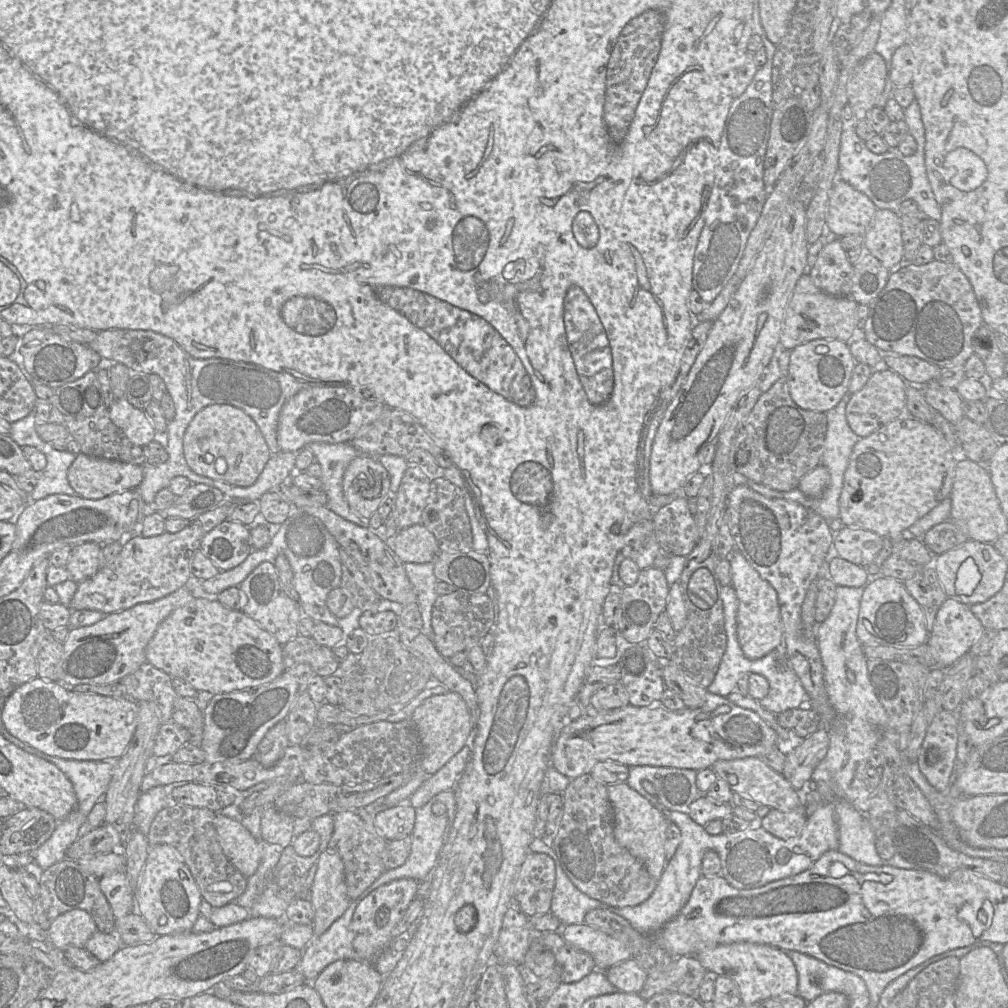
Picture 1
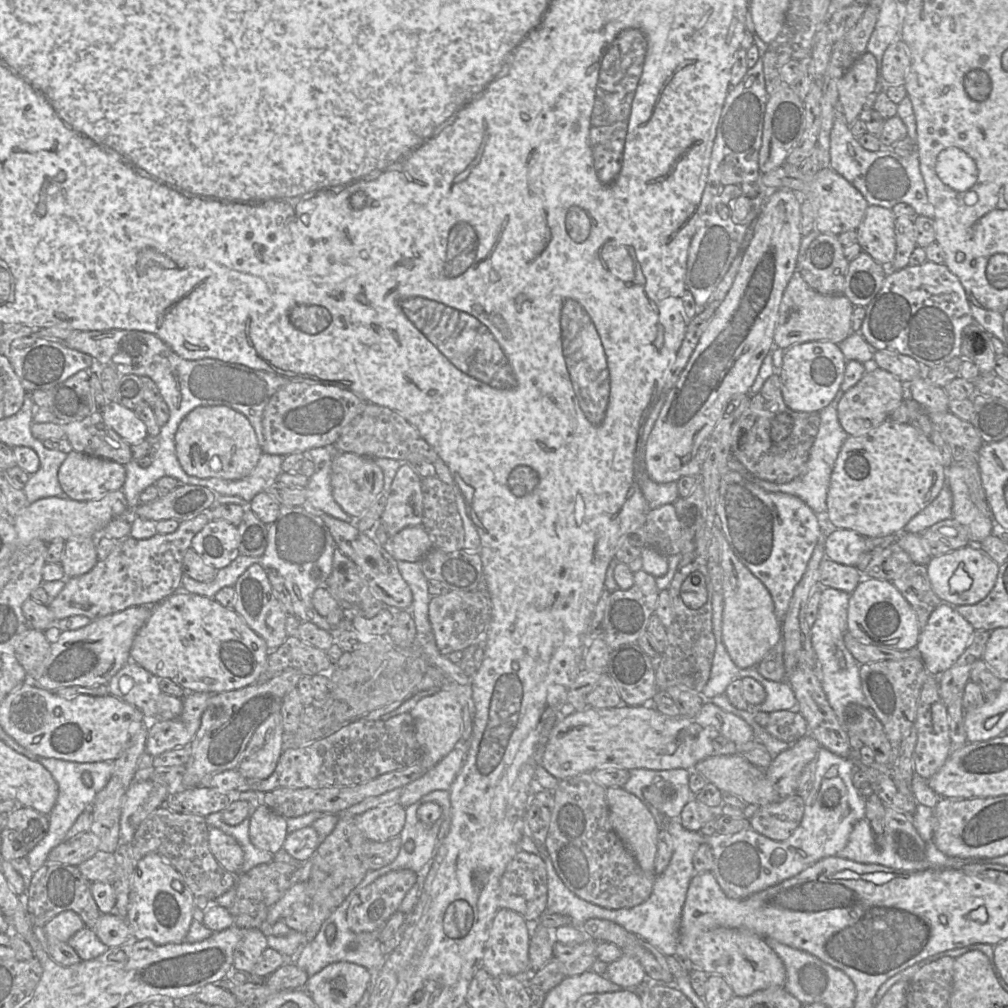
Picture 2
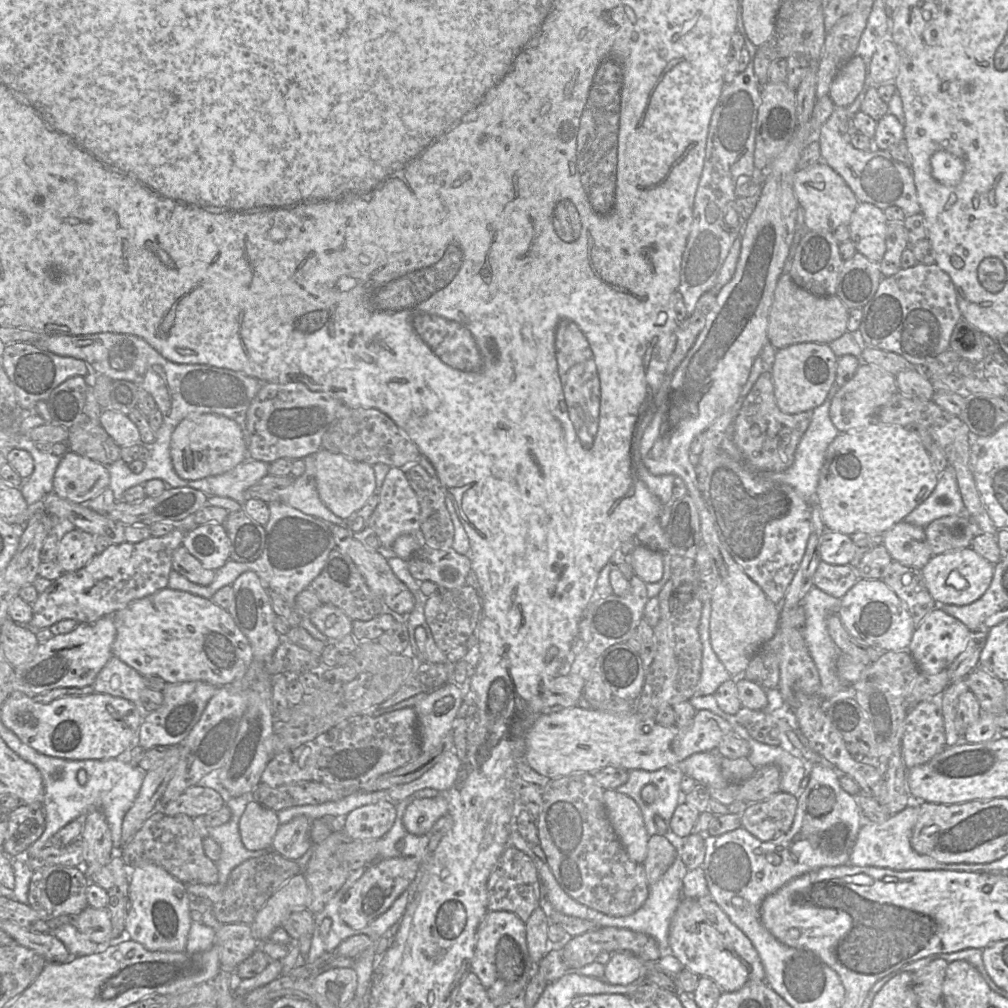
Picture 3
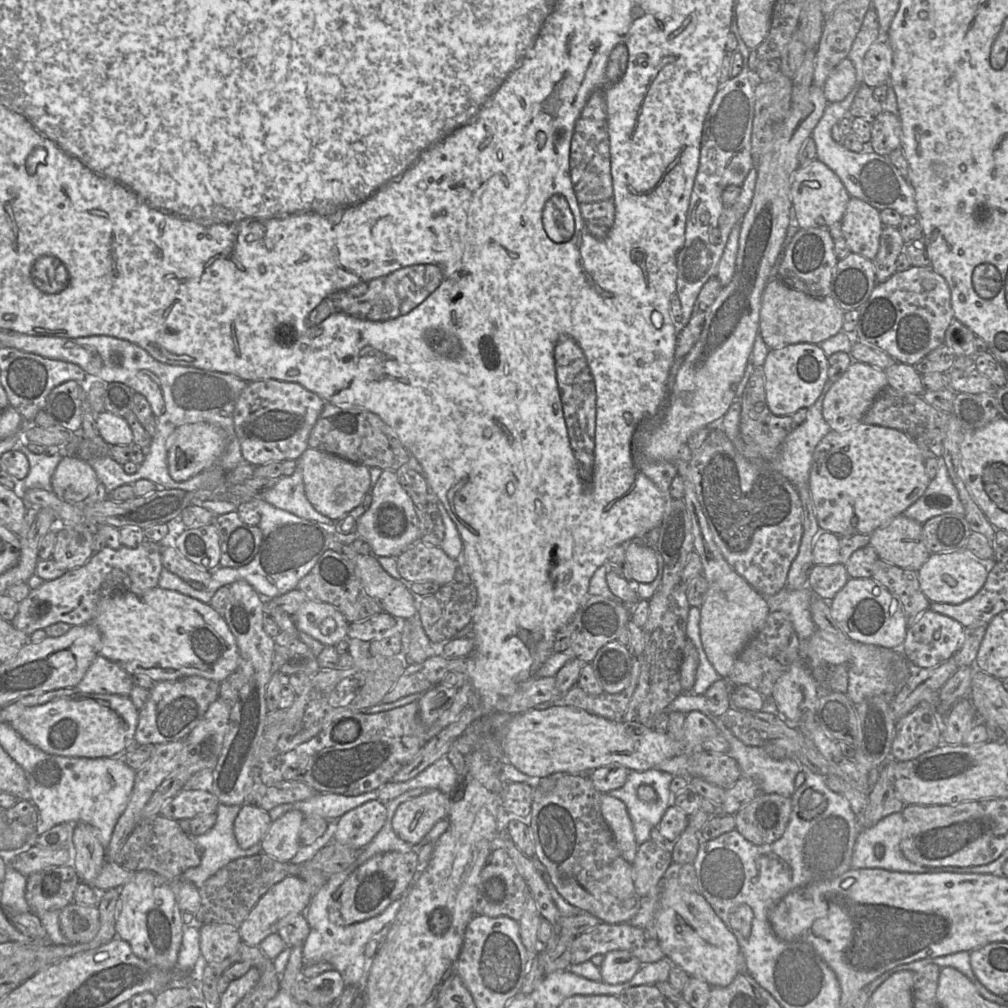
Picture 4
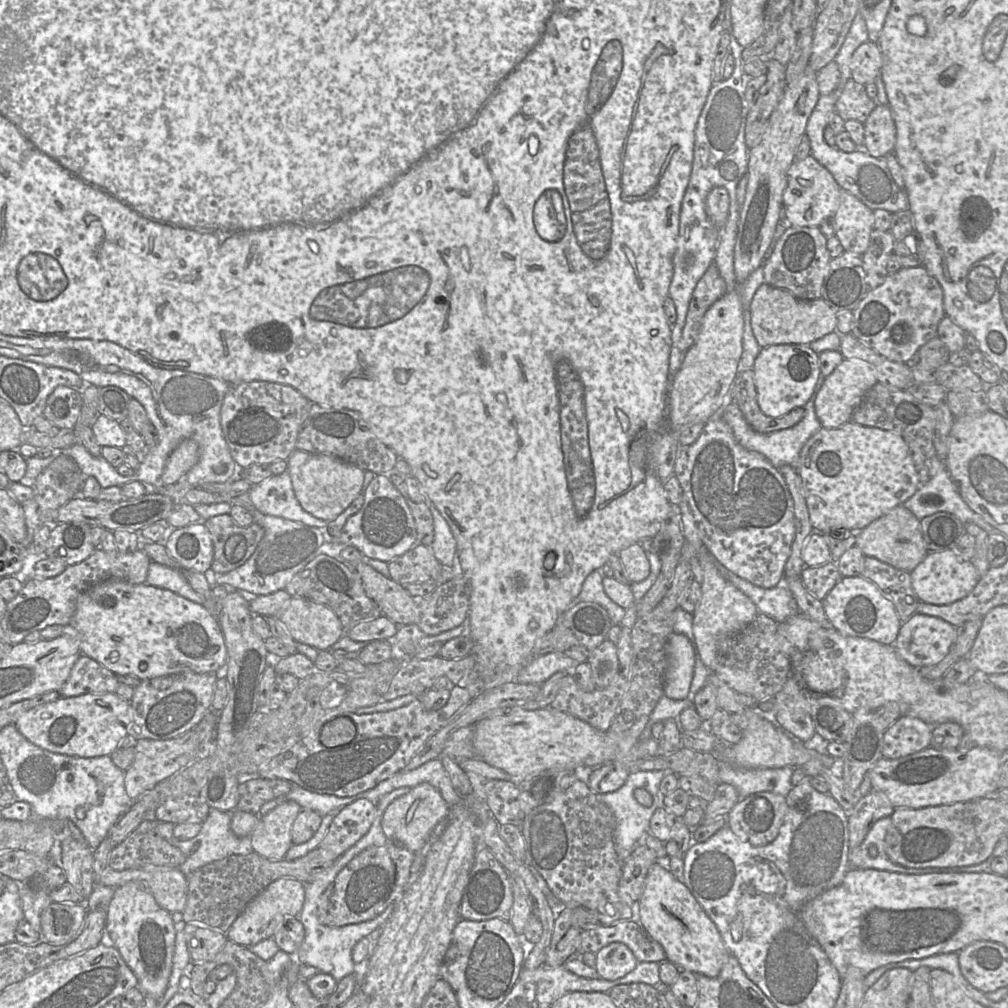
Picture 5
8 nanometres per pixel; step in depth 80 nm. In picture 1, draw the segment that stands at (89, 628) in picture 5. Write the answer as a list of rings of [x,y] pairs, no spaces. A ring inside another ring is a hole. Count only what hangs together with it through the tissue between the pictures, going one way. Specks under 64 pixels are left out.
[[[194,598],[173,611],[158,626],[146,647],[147,662],[173,679],[180,679],[212,695],[254,688],[271,682],[285,670],[282,645],[257,621],[242,611],[222,605],[216,599]]]

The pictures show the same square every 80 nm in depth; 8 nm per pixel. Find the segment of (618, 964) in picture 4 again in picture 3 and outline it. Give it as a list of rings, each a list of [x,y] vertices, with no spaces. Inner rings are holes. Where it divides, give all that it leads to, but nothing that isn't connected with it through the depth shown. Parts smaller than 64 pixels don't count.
[[[614,952],[605,964],[604,979],[611,984],[627,985],[645,976],[645,963],[627,952]]]

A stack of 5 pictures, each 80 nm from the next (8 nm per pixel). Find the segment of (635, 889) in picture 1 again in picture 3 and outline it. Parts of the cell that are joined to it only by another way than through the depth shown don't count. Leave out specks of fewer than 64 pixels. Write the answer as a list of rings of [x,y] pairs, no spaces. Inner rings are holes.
[[[592,773],[550,779],[543,787],[543,805],[537,830],[547,864],[562,889],[574,900],[610,916],[626,916],[638,910],[648,897],[650,885],[641,864],[633,862],[618,840],[603,800],[604,790]]]

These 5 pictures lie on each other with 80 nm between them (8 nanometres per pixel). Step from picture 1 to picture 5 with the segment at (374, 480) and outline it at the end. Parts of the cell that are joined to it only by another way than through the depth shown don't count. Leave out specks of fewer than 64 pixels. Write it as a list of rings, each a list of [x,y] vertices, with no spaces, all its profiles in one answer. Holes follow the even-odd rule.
[[[295,449],[287,460],[294,494],[301,507],[316,518],[332,521],[358,496],[365,471],[360,467],[327,453],[310,453]]]

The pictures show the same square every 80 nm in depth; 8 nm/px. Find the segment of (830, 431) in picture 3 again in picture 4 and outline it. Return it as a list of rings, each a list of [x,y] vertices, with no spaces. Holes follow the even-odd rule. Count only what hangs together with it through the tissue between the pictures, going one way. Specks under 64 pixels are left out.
[[[821,393],[808,408],[806,420],[786,437],[779,456],[773,461],[767,461],[773,470],[795,487],[808,485],[815,448],[832,431],[822,413],[825,395]]]

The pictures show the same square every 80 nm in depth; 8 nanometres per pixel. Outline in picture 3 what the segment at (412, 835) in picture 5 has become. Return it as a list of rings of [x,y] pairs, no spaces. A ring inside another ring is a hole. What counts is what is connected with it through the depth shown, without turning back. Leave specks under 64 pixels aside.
[[[446,794],[415,800],[405,810],[403,825],[411,834],[425,835],[447,812]]]

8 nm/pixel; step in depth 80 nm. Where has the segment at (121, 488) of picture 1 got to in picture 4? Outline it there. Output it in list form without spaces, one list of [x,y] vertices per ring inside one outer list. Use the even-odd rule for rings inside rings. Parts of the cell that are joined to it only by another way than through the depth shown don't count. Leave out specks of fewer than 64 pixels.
[[[76,455],[65,456],[51,479],[52,491],[62,500],[81,504],[100,481],[91,465]]]

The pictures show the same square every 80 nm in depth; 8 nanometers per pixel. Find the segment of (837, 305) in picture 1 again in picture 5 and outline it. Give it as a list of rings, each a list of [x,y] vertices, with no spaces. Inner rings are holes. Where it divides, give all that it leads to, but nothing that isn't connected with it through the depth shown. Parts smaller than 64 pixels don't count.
[[[765,282],[757,289],[749,308],[751,327],[761,348],[776,344],[810,344],[835,332],[837,312],[823,299],[798,299],[789,291]]]

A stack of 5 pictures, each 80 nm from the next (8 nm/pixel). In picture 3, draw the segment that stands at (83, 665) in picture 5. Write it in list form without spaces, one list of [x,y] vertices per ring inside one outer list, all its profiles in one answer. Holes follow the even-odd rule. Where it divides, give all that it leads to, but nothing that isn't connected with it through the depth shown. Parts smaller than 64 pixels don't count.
[[[117,657],[106,663],[91,686],[97,693],[131,701],[138,708],[142,720],[149,714],[140,699],[142,690],[147,688],[144,676]]]

